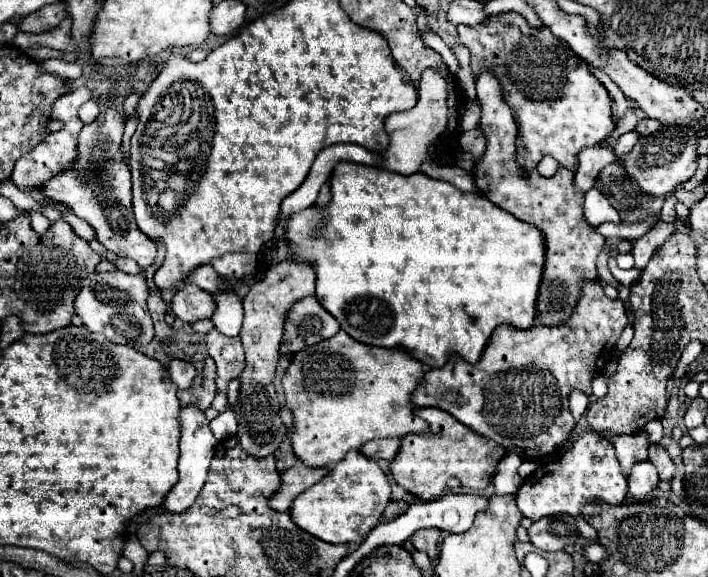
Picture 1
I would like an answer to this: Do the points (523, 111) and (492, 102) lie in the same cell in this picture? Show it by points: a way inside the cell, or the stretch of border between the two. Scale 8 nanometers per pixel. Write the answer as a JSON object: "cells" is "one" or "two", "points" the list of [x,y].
{"cells":"two","points":[[476,75],[492,72],[500,82],[504,101],[512,110],[516,125],[518,126],[515,158],[521,164],[523,171]]}

